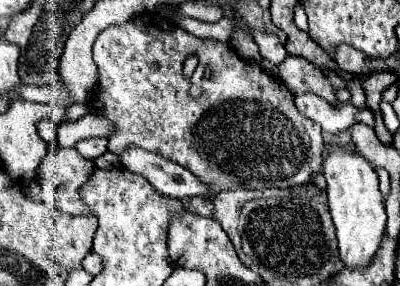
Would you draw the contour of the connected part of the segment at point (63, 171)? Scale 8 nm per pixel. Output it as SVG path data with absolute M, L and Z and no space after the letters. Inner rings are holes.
M73 147L47 153L37 169L41 179L57 177L59 181L57 207L71 215L91 213L89 207L79 197L79 187L89 179L91 171L93 171L93 163L89 159L83 159Z

